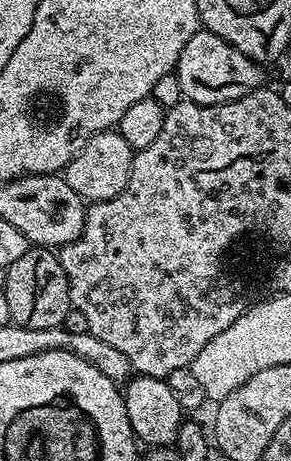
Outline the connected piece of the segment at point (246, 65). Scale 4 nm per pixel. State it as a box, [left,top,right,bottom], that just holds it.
[173,29,264,105]

